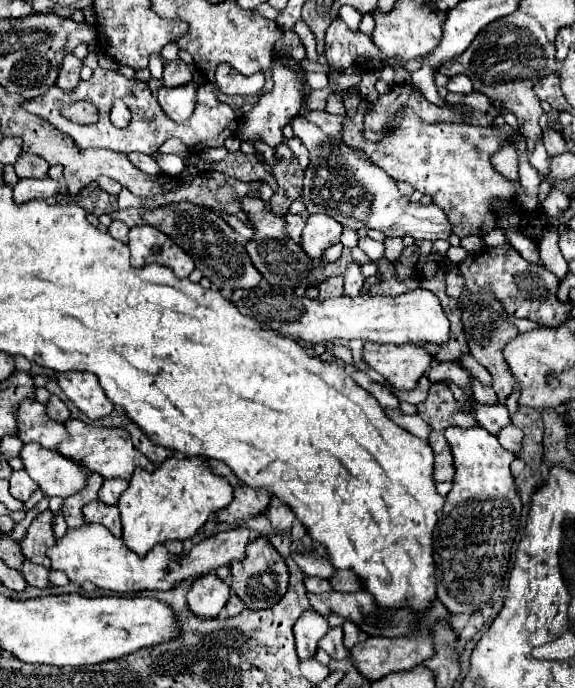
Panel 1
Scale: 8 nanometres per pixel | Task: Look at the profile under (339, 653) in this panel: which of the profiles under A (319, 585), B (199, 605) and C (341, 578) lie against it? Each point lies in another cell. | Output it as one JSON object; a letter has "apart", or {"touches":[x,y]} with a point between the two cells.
{"A":"apart","B":"apart","C":"apart"}

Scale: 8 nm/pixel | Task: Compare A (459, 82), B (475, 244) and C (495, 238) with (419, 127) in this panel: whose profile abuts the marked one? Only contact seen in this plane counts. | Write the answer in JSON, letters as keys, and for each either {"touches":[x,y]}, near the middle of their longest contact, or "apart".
{"A":"apart","B":{"touches":[471,234]},"C":{"touches":[490,231]}}

